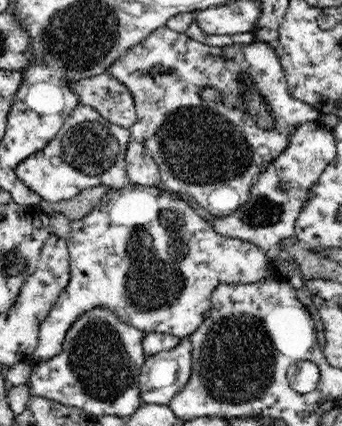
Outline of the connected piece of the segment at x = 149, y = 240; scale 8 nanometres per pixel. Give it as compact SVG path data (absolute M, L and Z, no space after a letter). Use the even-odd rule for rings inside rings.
M129 183L119 189L112 188L111 191L107 192L100 199L100 203L97 204L97 207L94 207L85 217L78 220L70 220L70 238L66 239L66 242L68 252L70 253L69 283L67 287L65 287L65 290L61 292L59 299L56 300L57 303L55 303L53 310L50 311L45 322L41 323L38 346L30 358L30 360L35 360L35 362L39 363L53 359L53 357L59 355L67 331L69 331L71 325L73 325L81 315L87 313L89 310L97 309L97 307L109 309L124 323L143 331L145 334L154 332L173 335L177 338L185 338L191 336L203 324L203 321L207 317L208 310L212 307L212 293L215 291L215 288L219 287L220 283L257 283L268 277L268 259L263 248L258 248L255 244L246 242L245 240L229 238L217 234L217 232L213 230L211 223L201 218L195 210L187 204L184 197L168 192L163 189L162 186L147 187Z

